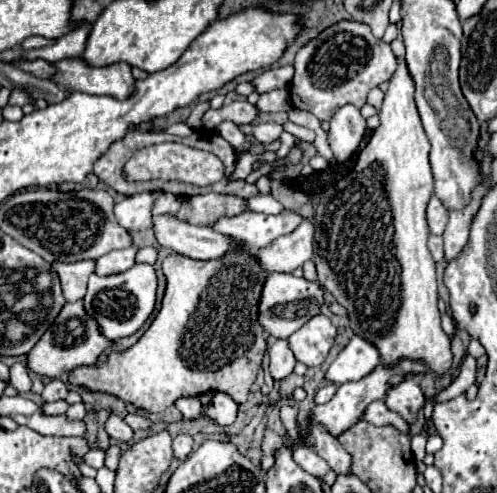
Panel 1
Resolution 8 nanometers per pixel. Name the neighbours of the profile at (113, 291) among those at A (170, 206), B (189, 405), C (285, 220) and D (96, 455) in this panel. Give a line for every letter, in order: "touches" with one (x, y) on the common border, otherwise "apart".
A: apart
B: apart
C: apart
D: apart

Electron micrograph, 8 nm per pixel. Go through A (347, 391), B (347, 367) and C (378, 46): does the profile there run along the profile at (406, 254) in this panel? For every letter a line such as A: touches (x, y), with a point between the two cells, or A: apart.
A: touches (410, 359)
B: touches (371, 343)
C: touches (394, 71)

